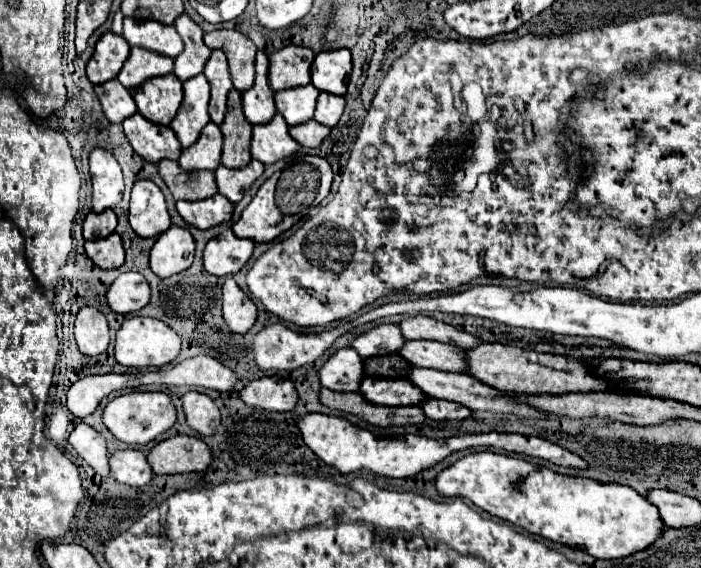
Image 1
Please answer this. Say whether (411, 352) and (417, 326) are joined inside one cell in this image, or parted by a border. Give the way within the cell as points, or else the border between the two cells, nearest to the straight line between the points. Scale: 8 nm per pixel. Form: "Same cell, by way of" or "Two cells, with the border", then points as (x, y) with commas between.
Two cells, with the border (407, 341), (439, 341), (440, 343), (455, 345), (456, 347), (461, 347), (462, 349), (467, 350)

